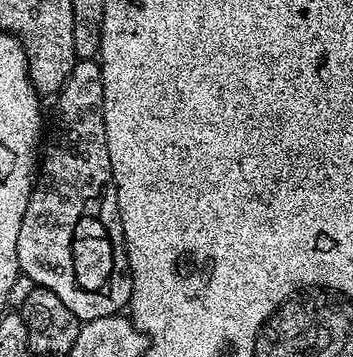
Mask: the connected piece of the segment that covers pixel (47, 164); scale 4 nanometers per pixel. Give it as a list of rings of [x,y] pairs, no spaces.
[[[98,59],[77,60],[68,81],[53,103],[54,124],[51,127],[49,124],[48,138],[40,155],[40,170],[30,192],[24,221],[20,221],[20,237],[16,241],[18,269],[25,278],[27,275],[31,279],[31,284],[56,293],[56,297],[60,297],[60,301],[64,301],[64,305],[68,305],[68,309],[72,309],[80,321],[116,315],[125,312],[130,306],[132,277],[112,165],[108,157],[108,141],[104,137],[101,62]]]

